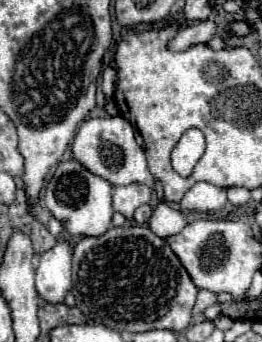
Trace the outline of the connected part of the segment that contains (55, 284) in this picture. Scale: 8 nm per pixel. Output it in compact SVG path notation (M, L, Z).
M57 243L41 255L35 273L37 293L47 303L63 303L71 289L71 253L67 243Z

